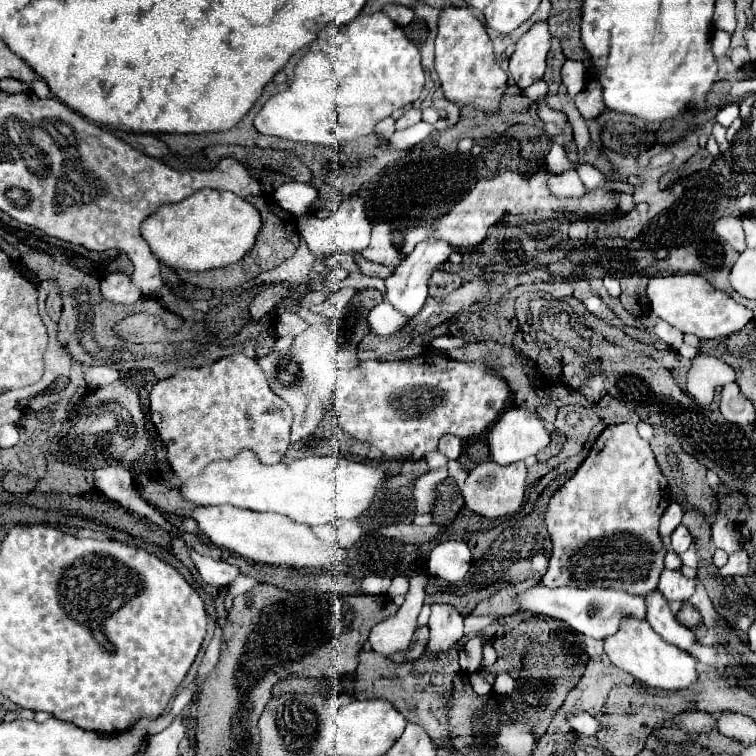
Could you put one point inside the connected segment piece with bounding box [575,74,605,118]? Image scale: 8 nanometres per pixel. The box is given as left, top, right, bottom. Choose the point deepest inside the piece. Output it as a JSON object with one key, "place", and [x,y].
{"place":[589,102]}

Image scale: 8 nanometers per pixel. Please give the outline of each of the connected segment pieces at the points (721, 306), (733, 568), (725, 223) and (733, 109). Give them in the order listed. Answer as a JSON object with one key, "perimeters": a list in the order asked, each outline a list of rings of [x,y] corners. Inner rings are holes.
{"perimeters":[[[[675,274],[675,276],[655,276],[647,284],[647,298],[651,312],[665,320],[667,324],[679,328],[683,334],[695,334],[701,340],[715,340],[729,336],[741,330],[751,318],[753,312],[737,304],[727,294],[711,286],[709,280],[703,280],[699,274]]],[[[741,548],[729,556],[729,562],[719,570],[723,578],[729,576],[749,576],[749,554]]],[[[725,216],[715,222],[715,234],[719,234],[723,240],[727,240],[735,250],[745,250],[745,232],[741,226],[741,218]]],[[[727,104],[725,108],[719,110],[719,114],[715,116],[715,120],[717,120],[721,126],[729,128],[731,122],[733,122],[737,116],[739,116],[739,106],[737,106],[737,104]]]]}

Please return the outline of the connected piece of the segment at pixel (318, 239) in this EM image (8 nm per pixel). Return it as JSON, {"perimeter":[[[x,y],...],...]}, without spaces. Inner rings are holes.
{"perimeter":[[[349,196],[325,220],[313,220],[313,214],[299,216],[297,228],[299,228],[299,234],[305,238],[305,242],[309,244],[311,252],[317,256],[323,256],[327,252],[349,252],[349,254],[361,252],[363,248],[367,248],[369,234],[371,234],[371,222],[367,218],[365,200],[361,196]]]}

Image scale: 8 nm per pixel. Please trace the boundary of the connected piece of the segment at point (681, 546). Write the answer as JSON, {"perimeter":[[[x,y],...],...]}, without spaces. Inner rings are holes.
{"perimeter":[[[679,524],[673,530],[673,534],[671,534],[671,546],[673,546],[673,550],[677,554],[683,554],[691,546],[691,534],[689,534],[689,530],[683,524]]]}

